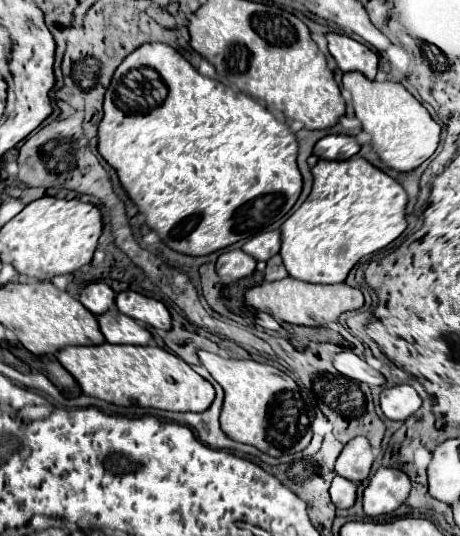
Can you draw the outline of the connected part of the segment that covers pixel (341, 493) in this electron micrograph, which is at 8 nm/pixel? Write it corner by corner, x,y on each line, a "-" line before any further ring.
334,477
330,487
330,497
338,509
348,509
356,501
356,485
344,477

